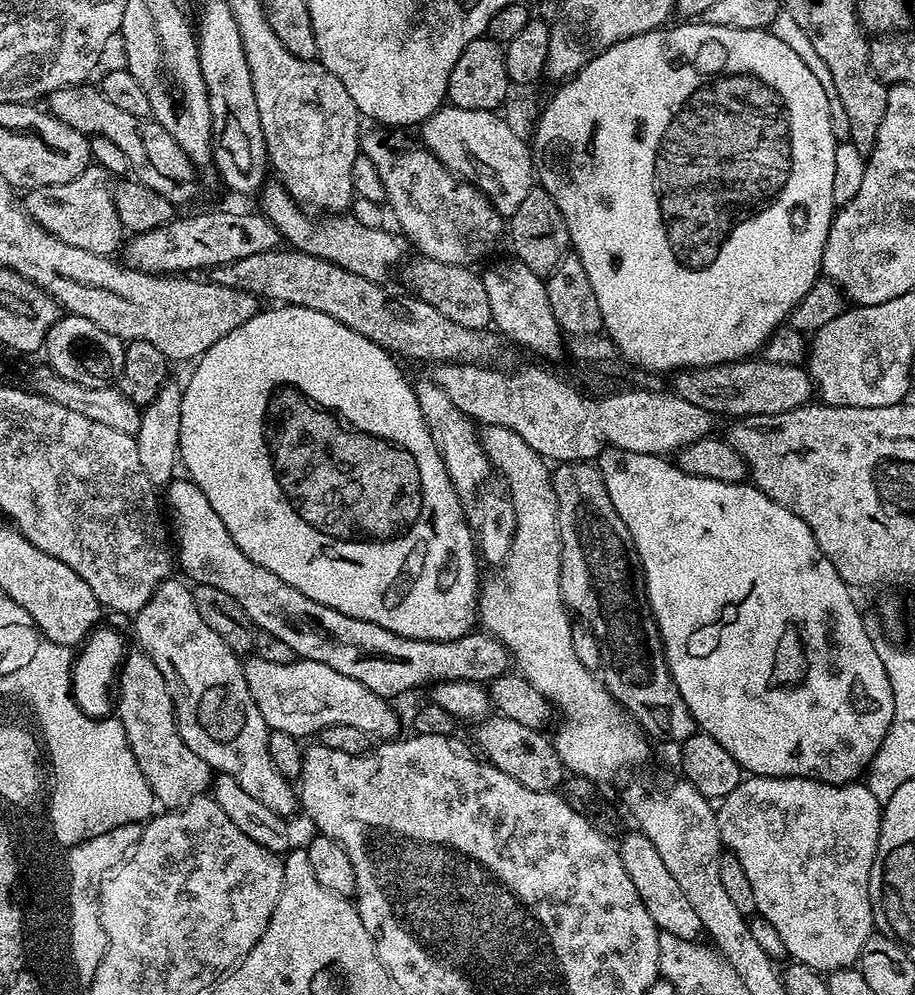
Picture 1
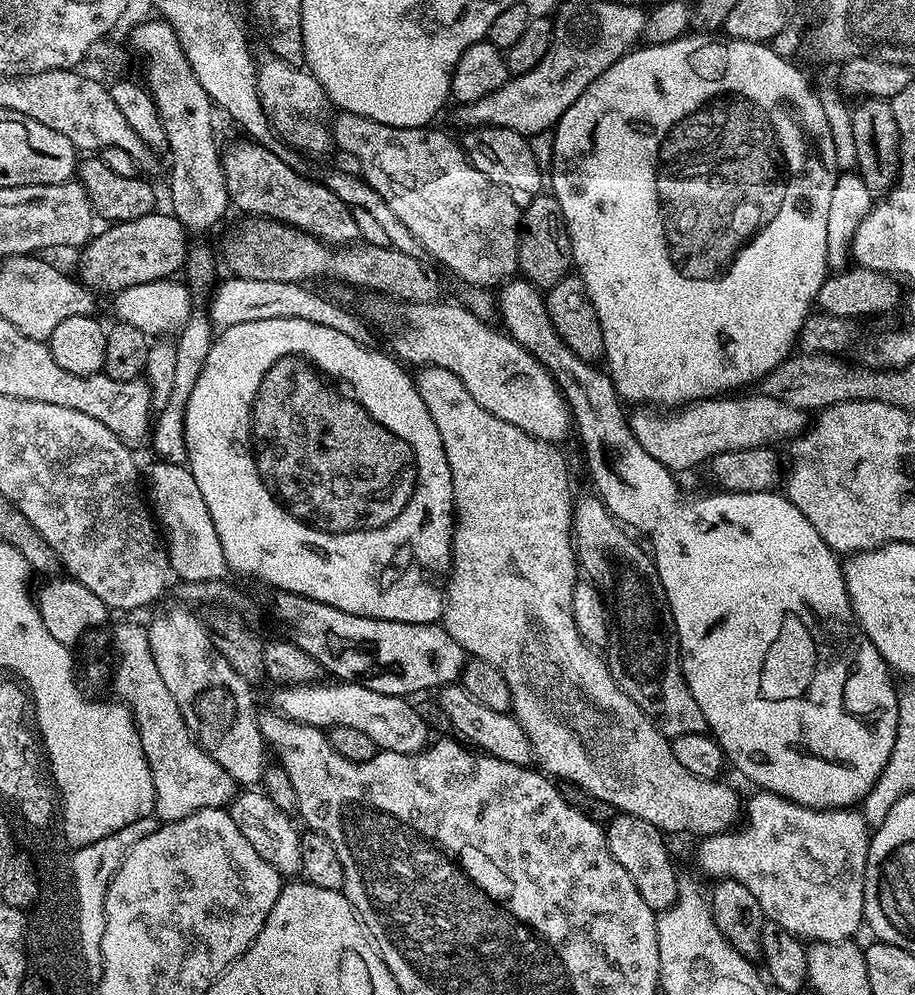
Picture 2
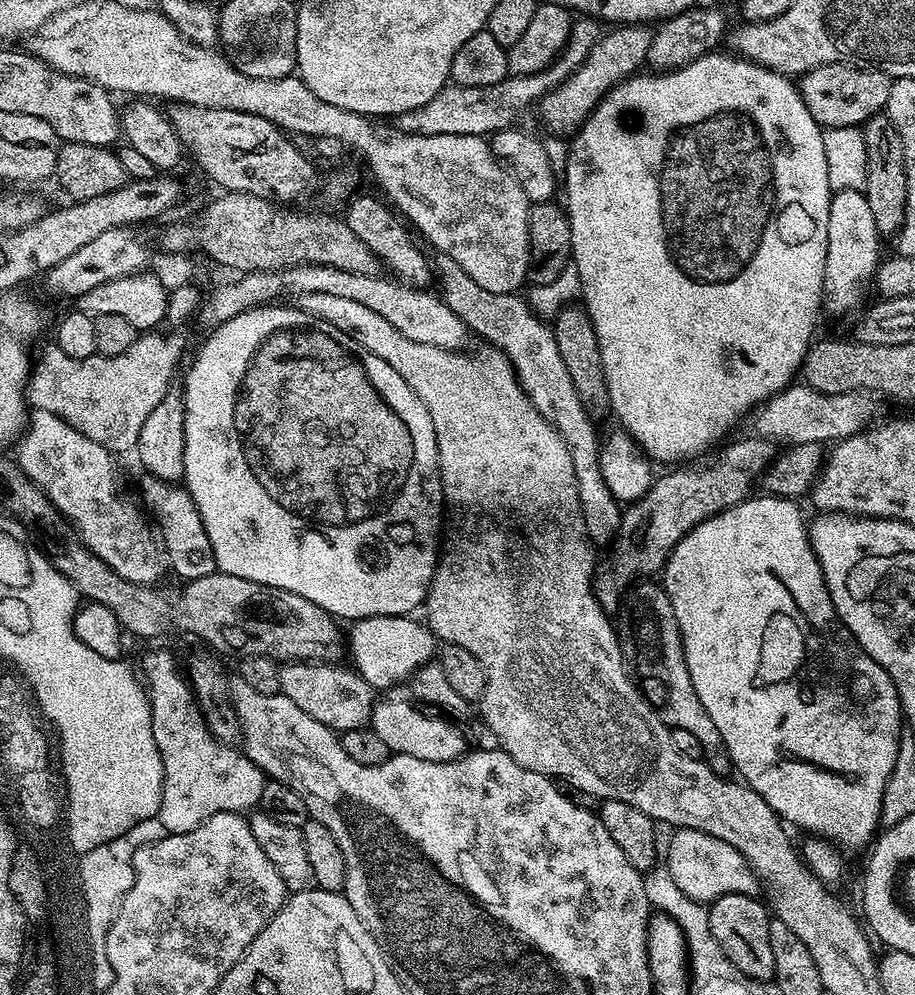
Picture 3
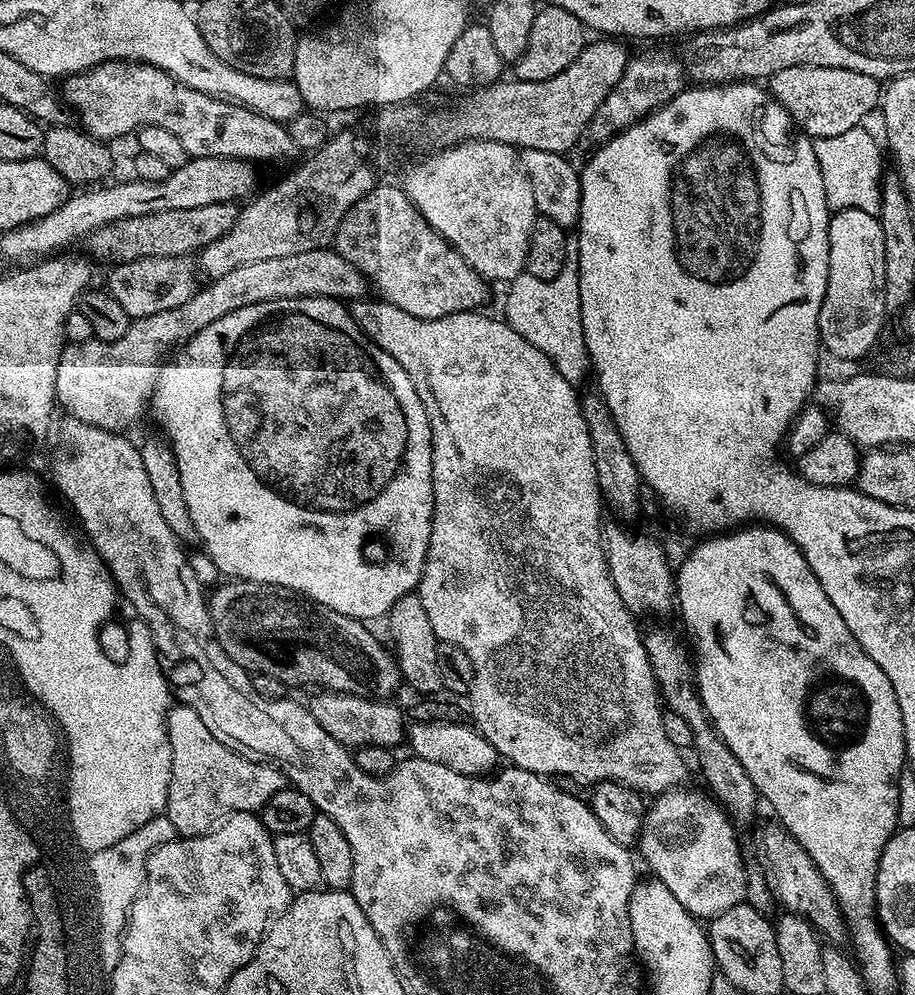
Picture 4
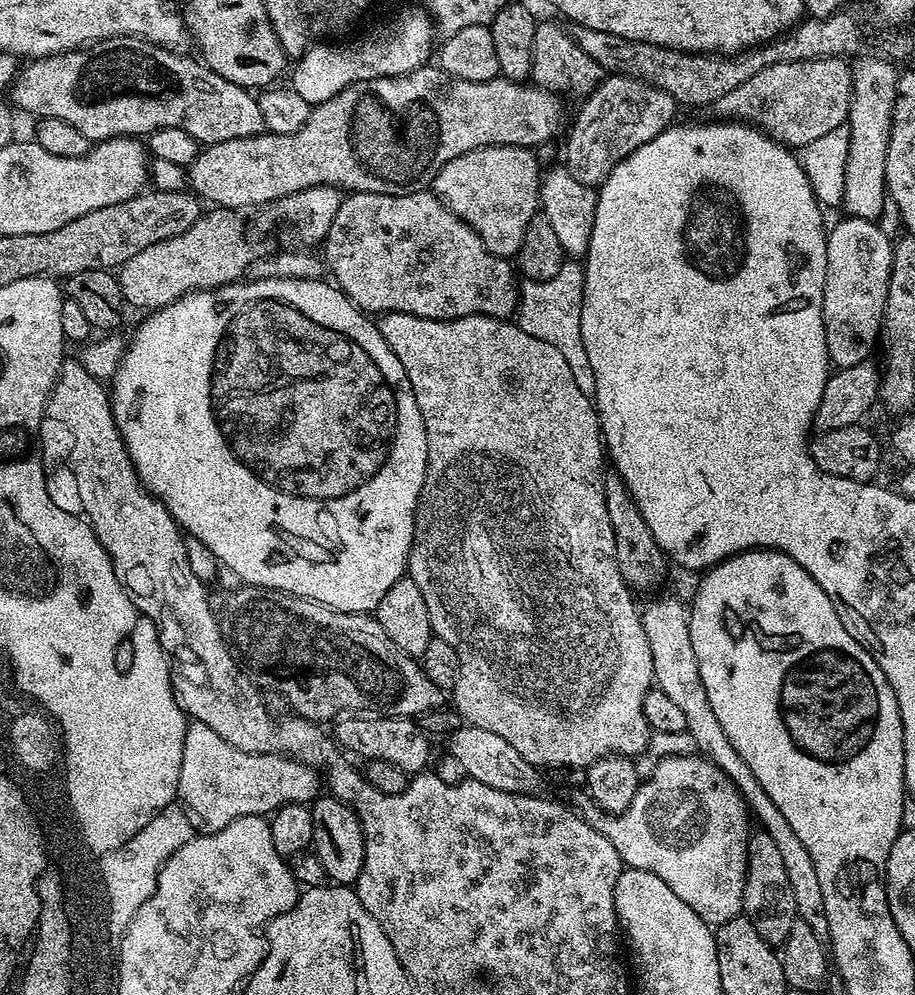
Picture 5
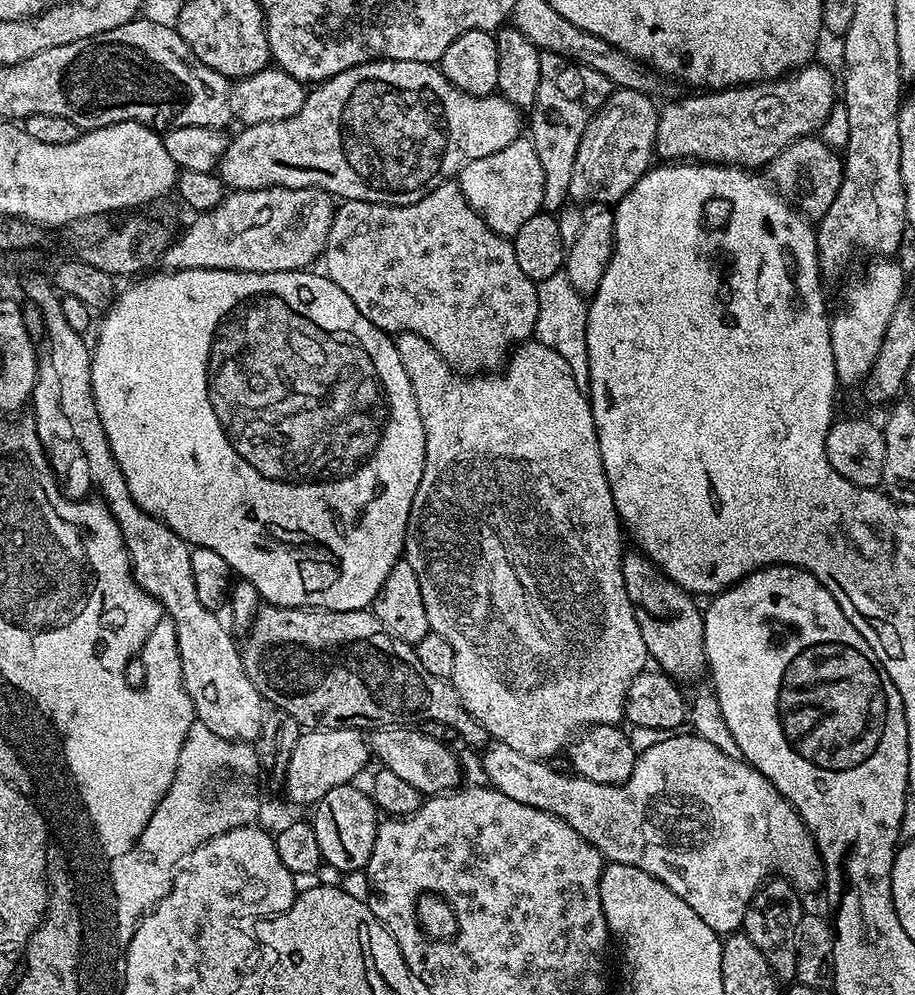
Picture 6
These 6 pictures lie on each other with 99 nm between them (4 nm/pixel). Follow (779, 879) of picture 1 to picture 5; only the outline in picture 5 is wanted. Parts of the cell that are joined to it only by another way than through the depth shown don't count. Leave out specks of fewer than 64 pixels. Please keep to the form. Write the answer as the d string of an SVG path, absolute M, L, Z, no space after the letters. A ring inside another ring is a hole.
M668 756L660 760L646 776L640 789L634 794L634 802L624 812L609 814L597 808L587 791L580 790L574 801L575 807L594 830L610 838L610 846L618 850L621 865L658 874L694 914L698 914L709 926L730 922L741 915L744 903L744 874L748 855L750 812L734 782L713 761L705 756Z

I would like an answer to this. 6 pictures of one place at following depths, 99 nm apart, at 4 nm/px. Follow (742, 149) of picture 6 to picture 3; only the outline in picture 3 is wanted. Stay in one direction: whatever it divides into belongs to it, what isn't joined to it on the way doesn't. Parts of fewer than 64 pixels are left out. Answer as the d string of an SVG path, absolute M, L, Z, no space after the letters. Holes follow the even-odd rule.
M827 64L826 66L818 66L814 70L804 73L798 80L798 91L801 98L806 102L806 110L810 110L810 114L819 122L821 129L826 128L854 128L865 124L872 116L881 115L888 107L888 99L890 98L890 90L892 89L893 77L887 76L884 72L874 72L871 68L854 68L851 64Z

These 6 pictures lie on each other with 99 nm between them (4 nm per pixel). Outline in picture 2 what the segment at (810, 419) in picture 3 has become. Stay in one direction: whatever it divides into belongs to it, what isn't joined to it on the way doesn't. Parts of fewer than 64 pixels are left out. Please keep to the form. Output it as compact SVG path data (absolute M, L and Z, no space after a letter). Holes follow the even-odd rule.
M763 394L709 398L685 404L675 410L640 406L635 411L628 416L628 424L632 427L632 436L638 446L642 446L650 458L658 458L662 466L672 469L676 474L680 474L683 468L707 465L712 457L730 450L776 446L779 440L787 441L801 435L810 424L810 416L805 409L778 402L778 398Z

